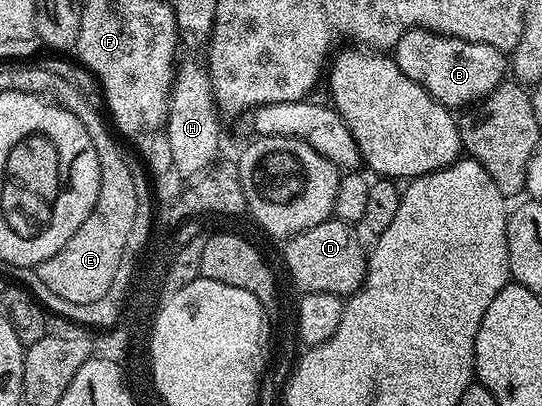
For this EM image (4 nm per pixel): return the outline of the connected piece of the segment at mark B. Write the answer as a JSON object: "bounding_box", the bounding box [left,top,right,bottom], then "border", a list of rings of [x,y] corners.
{"bounding_box":[393,28,509,110],"border":[[[410,28],[395,43],[393,59],[401,74],[413,78],[413,82],[417,82],[417,86],[424,88],[434,100],[452,110],[478,104],[498,84],[504,83],[509,72],[508,57],[493,46],[443,36],[439,32],[430,32],[428,28]]]}

